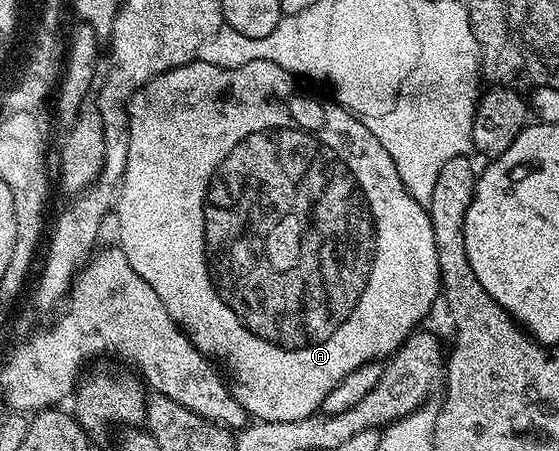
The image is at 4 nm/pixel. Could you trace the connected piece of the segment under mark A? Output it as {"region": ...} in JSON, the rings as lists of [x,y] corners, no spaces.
{"region":[[[194,60],[155,76],[145,85],[144,90],[137,90],[129,102],[131,149],[127,151],[127,172],[123,176],[121,194],[117,197],[115,207],[117,234],[121,237],[119,245],[121,251],[127,256],[131,268],[135,268],[135,272],[139,272],[139,276],[143,276],[143,280],[147,280],[147,284],[151,284],[151,288],[155,288],[159,300],[163,300],[163,308],[167,308],[169,315],[188,334],[197,349],[206,358],[220,363],[223,370],[223,365],[225,365],[226,371],[224,370],[224,373],[233,385],[232,391],[235,400],[239,400],[239,404],[243,404],[246,415],[262,422],[298,422],[318,413],[327,392],[331,392],[331,388],[335,388],[339,384],[339,380],[343,380],[343,376],[347,376],[347,372],[355,372],[355,368],[359,368],[363,364],[385,360],[396,354],[397,349],[409,339],[410,333],[424,323],[421,321],[428,316],[429,309],[436,302],[439,302],[439,295],[443,290],[441,273],[439,272],[439,252],[435,252],[435,232],[431,228],[428,209],[420,206],[415,200],[415,196],[411,196],[411,192],[407,192],[403,180],[399,180],[399,172],[395,172],[395,160],[391,160],[391,156],[387,156],[383,144],[379,144],[379,140],[375,140],[375,136],[371,136],[367,127],[350,110],[345,110],[332,100],[324,102],[323,99],[316,98],[313,94],[304,94],[297,85],[299,82],[294,75],[279,68],[279,64],[271,64],[271,60],[251,60],[251,64],[243,64],[239,68],[219,68],[215,64]]]}

